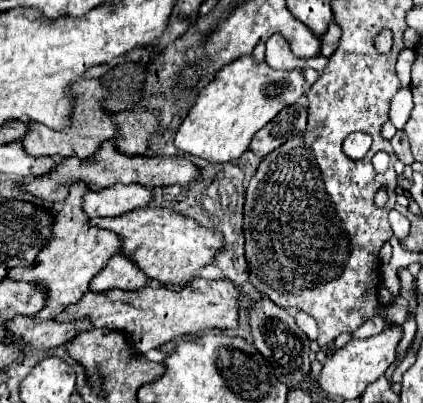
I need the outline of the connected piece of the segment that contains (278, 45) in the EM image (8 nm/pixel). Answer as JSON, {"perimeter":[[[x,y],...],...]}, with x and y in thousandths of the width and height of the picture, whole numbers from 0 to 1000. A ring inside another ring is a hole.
{"perimeter":[[[645,84],[631,99],[631,129],[626,129],[626,154],[650,169],[650,174],[721,174],[721,169],[740,169],[749,179],[759,179],[773,164],[773,144],[764,139],[745,139],[735,149],[707,149],[702,139],[693,139],[693,129],[683,124],[678,99],[669,99],[664,84]]]}

